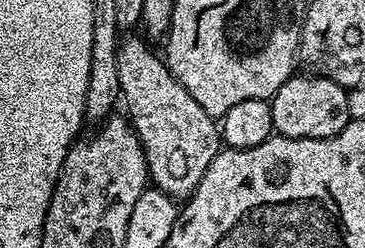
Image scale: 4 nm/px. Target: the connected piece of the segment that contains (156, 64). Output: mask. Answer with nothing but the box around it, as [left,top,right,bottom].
[116,36,223,199]

